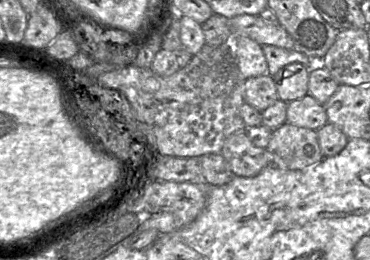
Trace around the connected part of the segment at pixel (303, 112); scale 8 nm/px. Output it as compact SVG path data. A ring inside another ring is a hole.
M310 94L288 102L286 120L293 125L314 130L318 130L328 123L324 104Z

